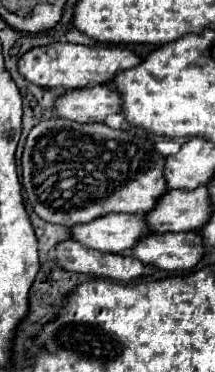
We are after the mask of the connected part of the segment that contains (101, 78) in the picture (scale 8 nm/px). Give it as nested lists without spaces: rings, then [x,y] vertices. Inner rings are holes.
[[[61,44],[33,48],[19,60],[19,72],[33,84],[39,86],[61,86],[65,90],[75,90],[77,86],[87,88],[95,84],[113,82],[115,74],[141,64],[141,56],[127,48],[89,48],[81,44]]]

